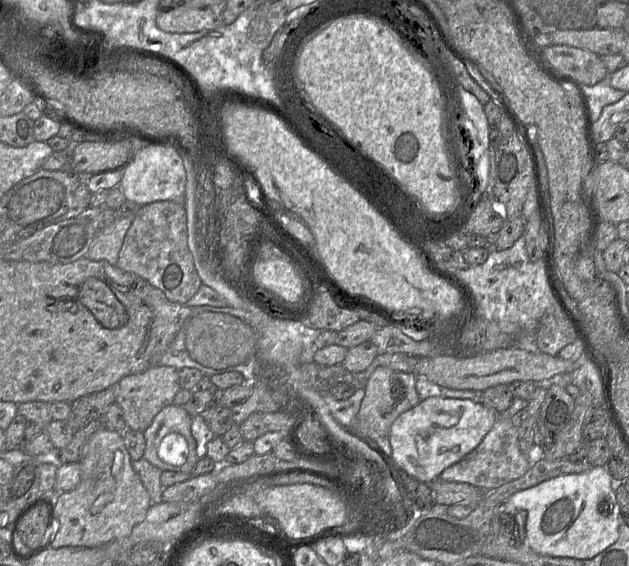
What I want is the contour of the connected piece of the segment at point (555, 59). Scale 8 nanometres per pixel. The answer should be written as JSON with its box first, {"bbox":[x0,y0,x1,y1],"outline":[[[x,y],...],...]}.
{"bbox":[540,44,608,87],"outline":[[[552,44],[541,49],[540,53],[547,60],[552,69],[560,75],[572,78],[582,87],[593,86],[603,80],[608,74],[601,57],[585,49],[571,47],[568,45]]]}

